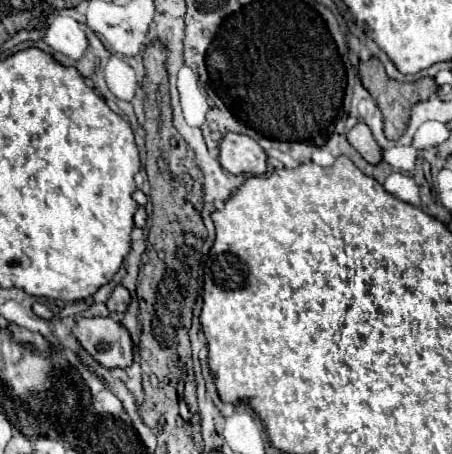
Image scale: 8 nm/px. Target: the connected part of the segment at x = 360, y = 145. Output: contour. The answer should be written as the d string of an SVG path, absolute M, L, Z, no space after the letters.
M356 123L350 131L348 131L348 141L350 145L372 165L380 163L382 161L382 149L380 145L374 141L372 137L372 131L366 123Z

